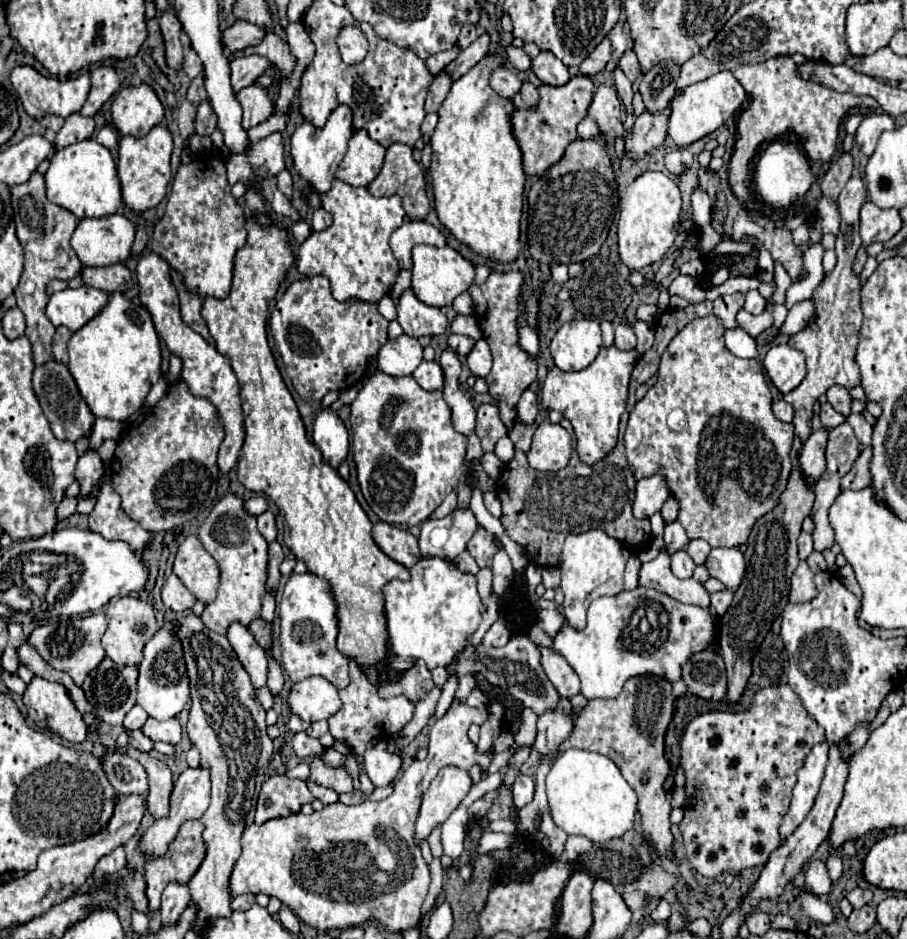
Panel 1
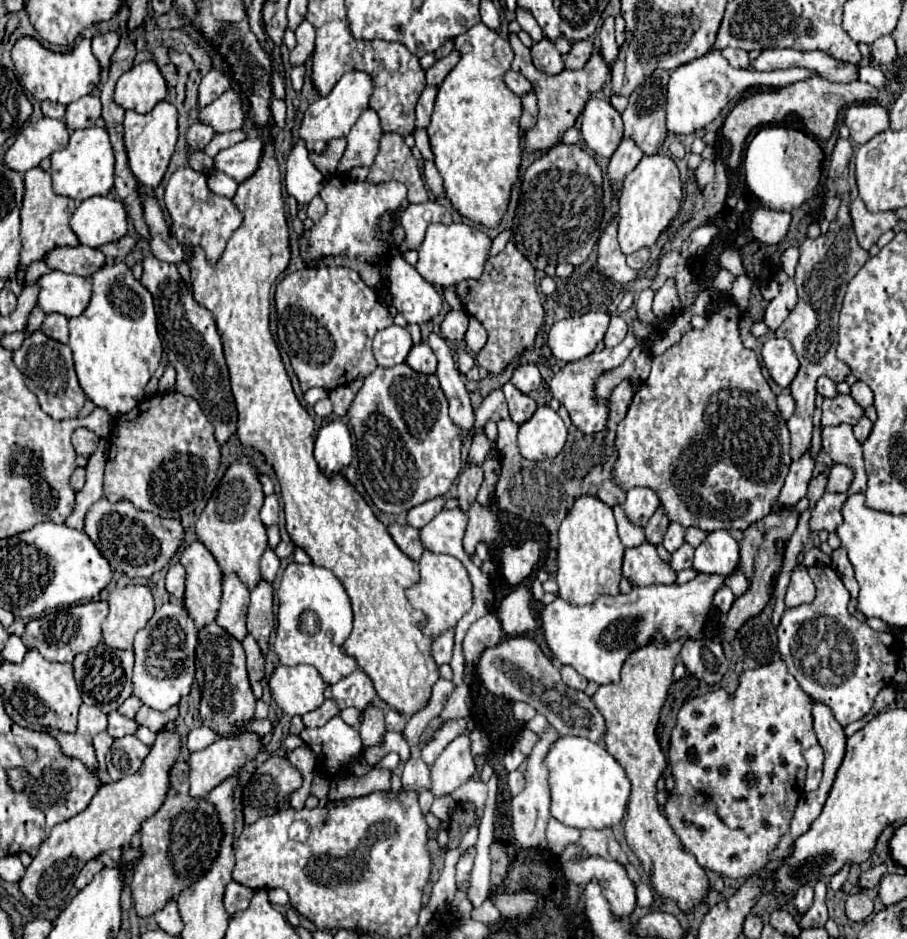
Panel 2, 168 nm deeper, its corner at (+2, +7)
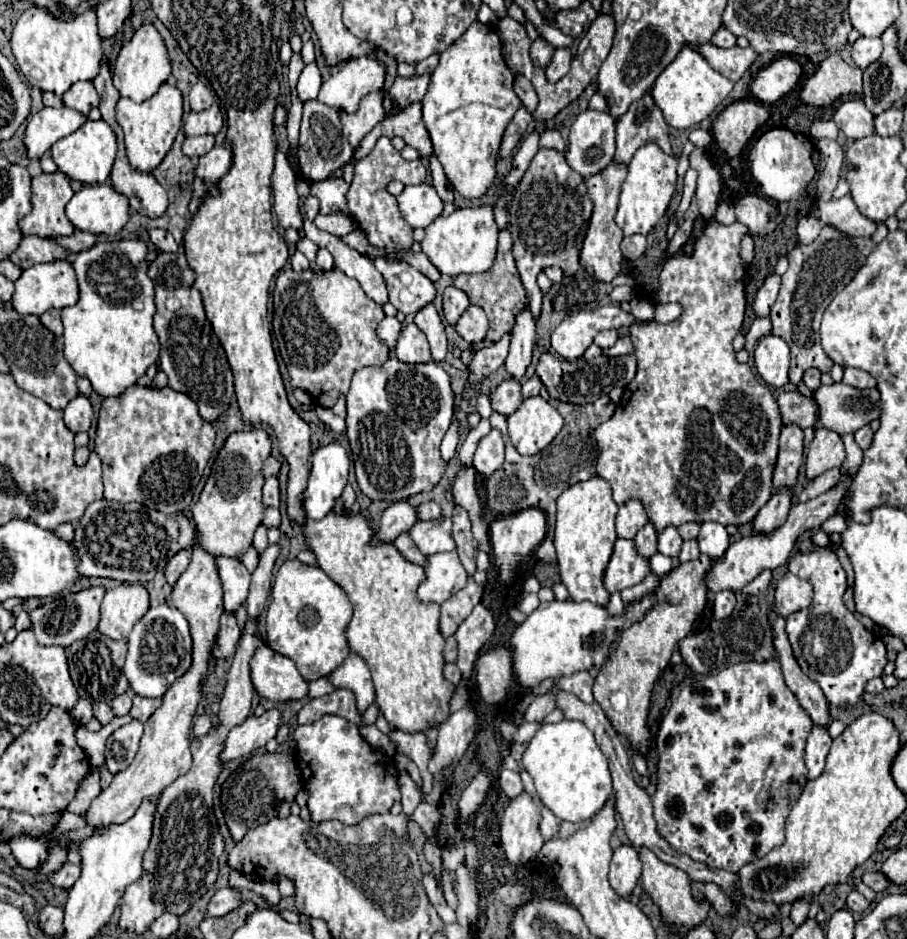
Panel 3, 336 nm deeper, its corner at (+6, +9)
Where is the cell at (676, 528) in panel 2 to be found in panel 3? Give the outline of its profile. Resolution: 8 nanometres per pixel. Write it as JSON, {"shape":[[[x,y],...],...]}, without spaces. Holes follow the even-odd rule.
{"shape":[[[668,526],[664,528],[660,534],[658,534],[658,552],[664,554],[664,556],[670,556],[676,560],[678,552],[680,552],[680,546],[682,546],[682,538],[678,534],[678,528],[674,526]]]}

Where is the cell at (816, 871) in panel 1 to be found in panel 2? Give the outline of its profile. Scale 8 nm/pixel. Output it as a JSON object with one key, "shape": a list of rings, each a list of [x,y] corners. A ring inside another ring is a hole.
{"shape":[[[802,886],[794,898],[794,906],[800,914],[808,912],[808,908],[812,906],[812,896],[814,896],[814,890],[810,886]]]}

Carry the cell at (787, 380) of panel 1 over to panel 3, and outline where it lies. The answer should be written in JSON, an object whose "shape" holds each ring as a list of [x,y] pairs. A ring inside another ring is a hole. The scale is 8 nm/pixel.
{"shape":[[[764,336],[758,340],[754,350],[754,362],[758,374],[774,388],[780,388],[788,382],[790,368],[790,348],[780,336]]]}

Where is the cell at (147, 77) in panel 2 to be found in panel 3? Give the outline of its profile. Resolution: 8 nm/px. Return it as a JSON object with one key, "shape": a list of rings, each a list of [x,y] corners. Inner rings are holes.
{"shape":[[[152,24],[140,26],[134,34],[122,44],[116,64],[114,64],[114,88],[120,92],[122,98],[130,98],[134,102],[144,102],[152,98],[160,84],[170,78],[170,60],[166,54],[166,46]]]}

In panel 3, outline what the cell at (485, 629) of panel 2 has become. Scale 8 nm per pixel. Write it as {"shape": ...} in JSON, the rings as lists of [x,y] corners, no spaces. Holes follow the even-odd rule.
{"shape":[[[478,604],[472,614],[458,626],[456,630],[456,642],[458,642],[458,668],[462,674],[462,680],[468,680],[472,676],[472,666],[478,658],[480,648],[492,638],[494,634],[494,618],[492,614]]]}

